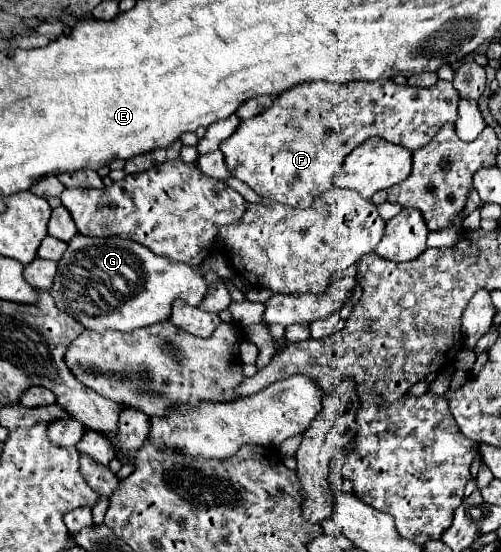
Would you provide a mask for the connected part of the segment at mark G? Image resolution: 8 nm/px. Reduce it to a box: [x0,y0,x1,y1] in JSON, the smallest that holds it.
[51,233,209,333]

